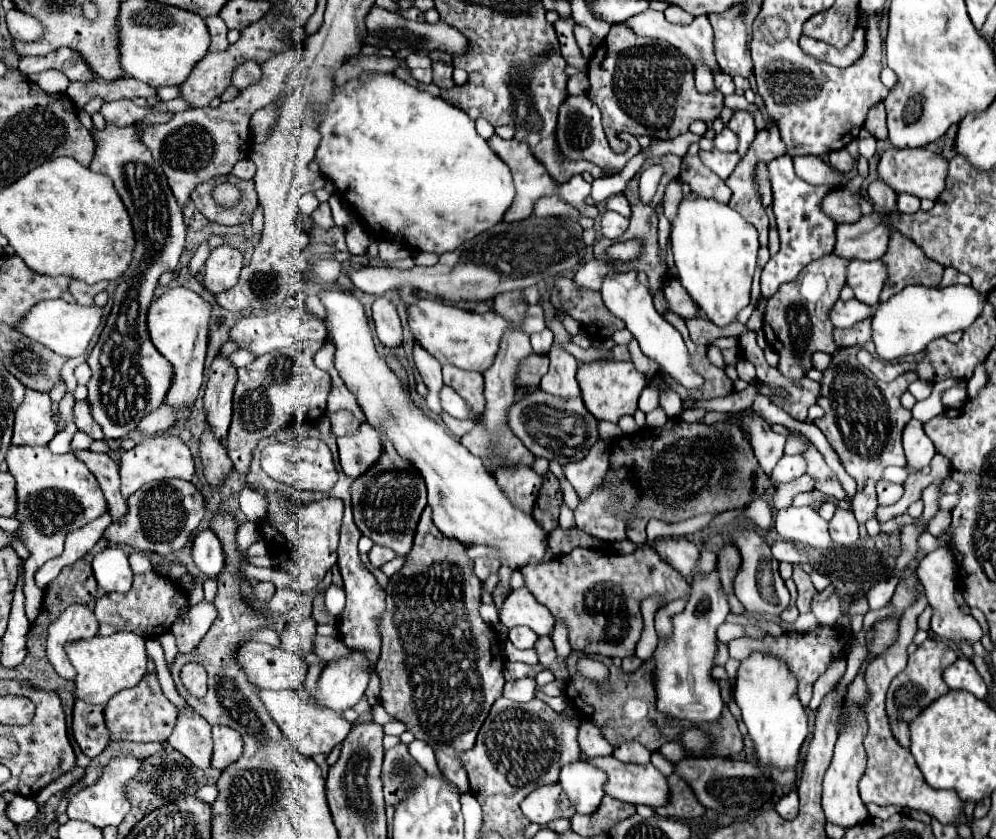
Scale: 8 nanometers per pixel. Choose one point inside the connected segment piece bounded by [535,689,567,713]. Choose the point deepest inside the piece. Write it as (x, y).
(558, 703)

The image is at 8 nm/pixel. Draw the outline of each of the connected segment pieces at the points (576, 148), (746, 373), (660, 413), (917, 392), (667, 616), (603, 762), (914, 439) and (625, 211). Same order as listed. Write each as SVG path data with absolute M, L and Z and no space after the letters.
M587 95L567 97L559 109L559 125L557 125L557 143L559 149L567 159L587 159L599 165L601 169L623 169L625 163L637 155L635 149L627 149L625 153L615 153L605 137L603 125L601 125L601 113L595 103Z
M739 359L739 363L737 363L737 373L739 373L741 379L745 379L745 381L749 381L749 383L755 381L755 369L753 369L753 365L747 363L745 359Z
M657 407L657 409L653 409L653 411L649 411L647 413L647 425L649 427L661 427L661 425L665 425L667 423L667 413L661 409L661 407Z
M917 379L915 383L909 385L909 391L911 391L911 395L913 395L917 401L927 399L927 397L931 395L931 389L933 389L933 383L925 383L925 381L921 381L921 379Z
M677 599L677 601L667 603L661 611L657 611L657 615L655 615L655 629L657 629L657 633L669 635L671 633L671 617L675 613L681 613L685 609L685 605L687 605L687 599Z
M593 757L587 763L607 773L605 795L627 801L633 805L665 805L667 803L667 779L651 763L635 765L621 763L615 757Z
M911 419L903 429L903 449L909 473L917 473L927 467L935 455L933 441L925 435L923 425L917 419Z
M619 193L619 195L611 195L609 199L605 199L605 205L607 205L607 209L621 213L623 217L629 217L629 215L631 215L629 203L627 203L627 199L625 199L623 193Z

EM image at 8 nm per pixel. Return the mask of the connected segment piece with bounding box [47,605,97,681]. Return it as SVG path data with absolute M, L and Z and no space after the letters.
M69 605L61 613L61 617L49 625L47 657L61 677L69 681L75 679L75 669L69 663L63 645L67 641L87 639L95 635L97 635L97 617L87 605Z

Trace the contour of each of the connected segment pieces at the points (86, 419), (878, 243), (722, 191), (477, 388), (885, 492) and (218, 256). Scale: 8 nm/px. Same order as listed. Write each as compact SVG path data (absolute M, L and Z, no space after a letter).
M77 401L73 407L73 413L75 413L75 423L79 431L85 431L93 439L103 439L103 431L99 429L99 425L95 425L91 417L91 405L87 405L87 401Z
M861 217L849 225L837 225L837 243L833 253L847 261L875 261L887 251L891 227L877 217Z
M683 157L681 181L689 183L691 193L695 193L697 197L713 197L723 205L727 205L731 199L731 189L725 185L725 181L719 179L713 171L709 171L699 161L699 157Z
M453 365L443 367L443 383L453 387L471 407L477 415L483 413L483 375L475 371L463 371Z
M885 481L877 483L877 501L879 501L879 505L893 505L901 499L901 495L903 495L903 485L885 483Z
M225 245L217 247L211 251L209 259L205 261L201 285L213 295L223 293L237 283L241 267L243 267L243 257L237 249Z

